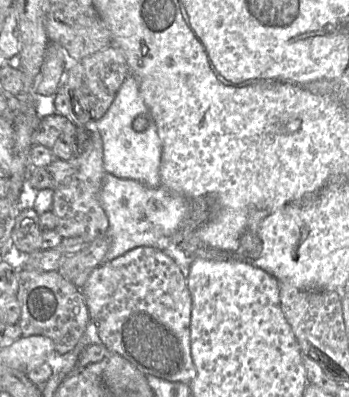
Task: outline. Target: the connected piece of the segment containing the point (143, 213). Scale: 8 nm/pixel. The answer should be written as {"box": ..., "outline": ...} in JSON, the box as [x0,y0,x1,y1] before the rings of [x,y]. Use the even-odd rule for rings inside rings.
{"box":[99,173,189,262],"outline":[[[109,173],[104,175],[99,199],[108,218],[106,235],[110,240],[103,262],[139,247],[155,246],[164,251],[169,246],[169,238],[181,229],[189,213],[187,201],[166,188],[150,188],[140,182],[121,179]]]}

